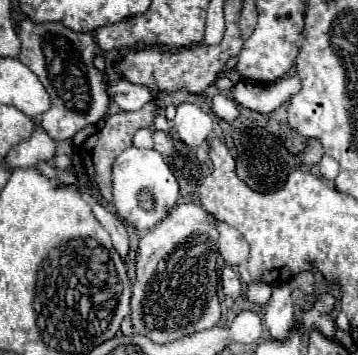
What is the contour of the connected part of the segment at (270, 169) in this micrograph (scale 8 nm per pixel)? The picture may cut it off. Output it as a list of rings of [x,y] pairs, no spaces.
[[[266,128],[234,130],[232,138],[234,138],[234,146],[238,146],[238,152],[244,152],[244,154],[236,156],[236,174],[238,174],[238,178],[242,182],[246,182],[256,192],[274,192],[274,190],[280,190],[292,168],[300,168],[302,164],[314,166],[324,156],[324,150],[322,150],[318,140],[310,140],[302,154],[290,154],[284,148],[284,144],[276,142],[276,136],[272,132],[268,132]]]

